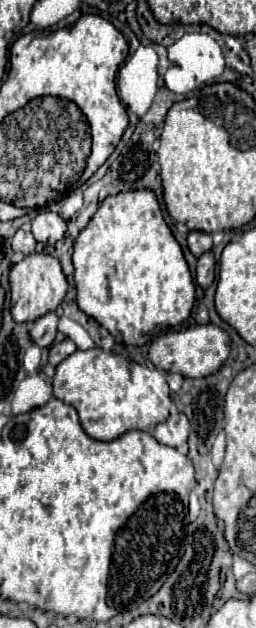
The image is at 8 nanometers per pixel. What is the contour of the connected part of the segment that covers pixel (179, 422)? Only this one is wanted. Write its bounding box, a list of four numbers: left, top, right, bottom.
[153,412,189,448]

